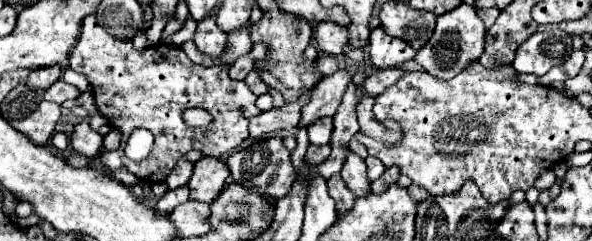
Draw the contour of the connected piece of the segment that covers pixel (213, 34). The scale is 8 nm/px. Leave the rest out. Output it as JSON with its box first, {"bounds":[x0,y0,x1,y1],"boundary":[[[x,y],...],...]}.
{"bounds":[194,16,228,56],"boundary":[[[206,16],[202,22],[198,22],[198,28],[194,32],[194,44],[200,52],[208,54],[208,56],[220,56],[226,48],[226,38],[228,34],[224,34],[218,26],[216,26],[216,18],[214,16]]]}

